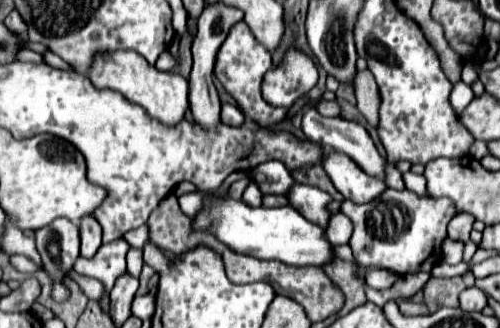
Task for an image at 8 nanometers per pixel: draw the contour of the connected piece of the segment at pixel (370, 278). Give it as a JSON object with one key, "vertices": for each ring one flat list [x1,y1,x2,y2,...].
{"vertices":[[370,271,366,273,366,285,376,285,378,289,388,289,398,279,396,273,390,271]]}

